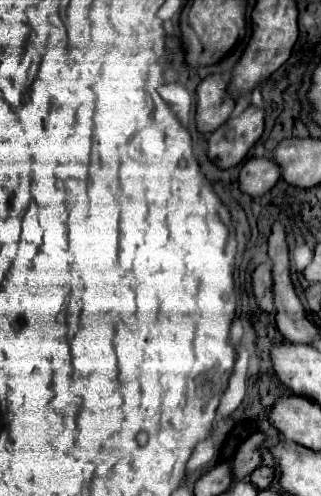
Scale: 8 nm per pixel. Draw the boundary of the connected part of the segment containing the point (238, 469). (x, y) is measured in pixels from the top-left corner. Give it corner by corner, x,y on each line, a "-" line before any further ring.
256,432
252,434
246,442
240,444
234,460
232,460
232,466
234,466
234,476
236,480
242,480
246,478
250,472
254,472
260,464
262,464
262,452
260,452
260,446
268,440
268,436
264,432

